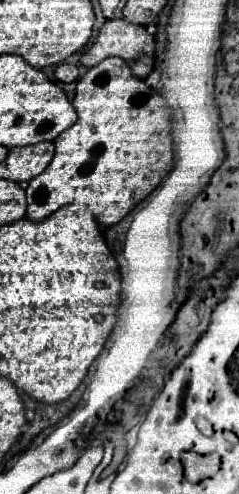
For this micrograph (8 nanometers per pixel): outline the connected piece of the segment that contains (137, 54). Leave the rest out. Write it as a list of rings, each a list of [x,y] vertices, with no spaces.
[[[113,19],[113,21],[105,21],[99,37],[93,41],[93,45],[81,55],[81,65],[85,67],[93,67],[95,59],[105,59],[105,57],[121,57],[131,73],[139,79],[145,79],[151,71],[153,71],[153,61],[155,61],[155,39],[153,35],[147,33],[147,29],[143,25],[133,25],[127,19]]]

